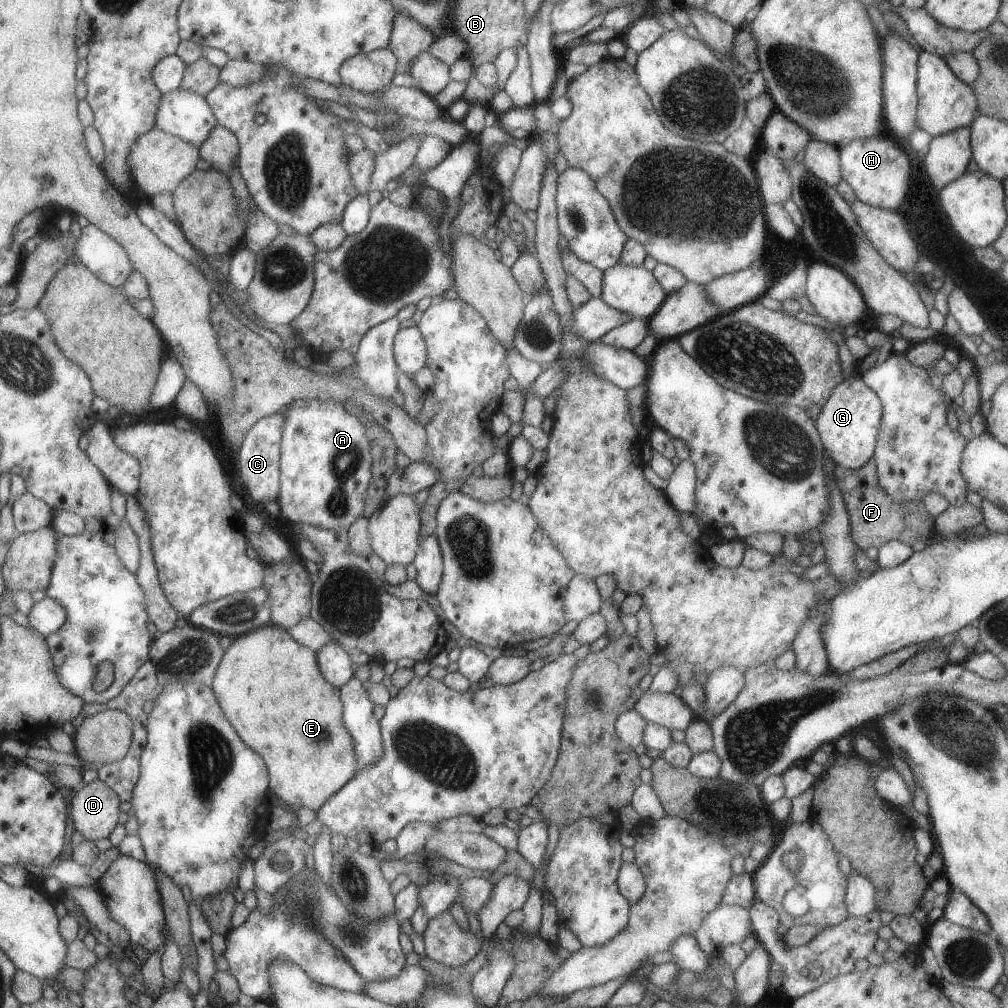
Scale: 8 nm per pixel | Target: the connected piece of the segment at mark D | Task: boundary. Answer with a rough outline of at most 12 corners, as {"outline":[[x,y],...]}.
{"outline":[[96,778],[72,793],[68,812],[85,841],[115,828],[115,792]]}

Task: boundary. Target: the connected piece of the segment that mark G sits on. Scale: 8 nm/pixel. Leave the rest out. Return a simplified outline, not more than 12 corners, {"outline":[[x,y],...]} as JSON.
{"outline":[[859,373],[814,420],[824,457],[846,469],[874,455],[881,401]]}

